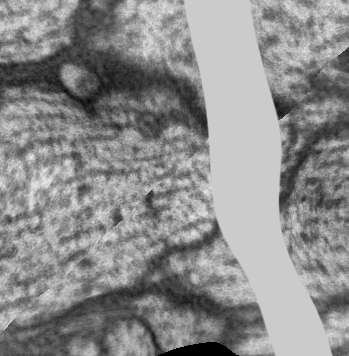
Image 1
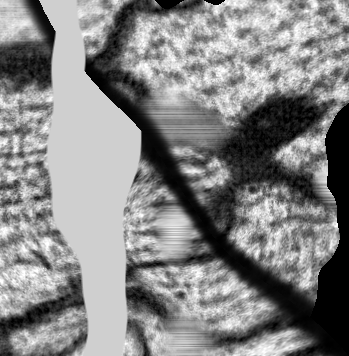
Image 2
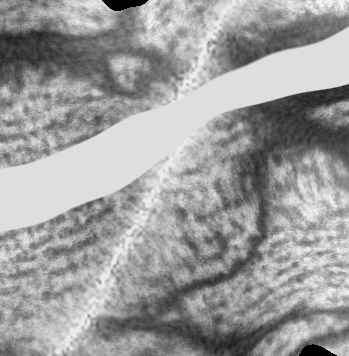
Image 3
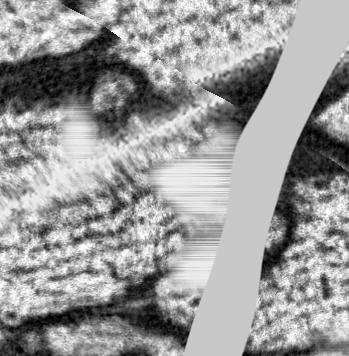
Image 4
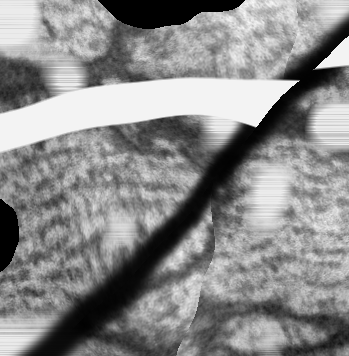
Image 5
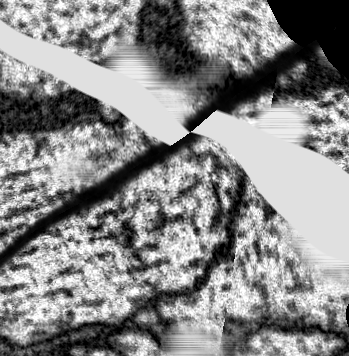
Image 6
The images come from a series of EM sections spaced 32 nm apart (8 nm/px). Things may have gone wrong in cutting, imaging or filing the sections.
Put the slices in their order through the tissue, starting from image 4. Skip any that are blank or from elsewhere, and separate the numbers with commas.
4, 2, 3, 5, 1, 6

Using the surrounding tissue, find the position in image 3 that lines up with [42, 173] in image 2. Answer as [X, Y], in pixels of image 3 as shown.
[106, 207]

